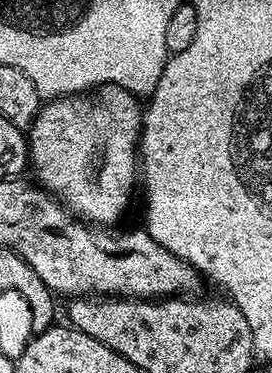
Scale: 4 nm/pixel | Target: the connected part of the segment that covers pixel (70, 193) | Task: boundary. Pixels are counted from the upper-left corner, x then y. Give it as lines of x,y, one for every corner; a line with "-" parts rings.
103,85
98,88
98,91
99,96
97,96
92,103
87,103
88,96
83,93
74,97
64,97
62,99
52,99
44,102
36,113
35,120
31,122
29,134
27,135
27,150
29,152
29,163
33,168
33,171
35,167
36,177
34,176
34,178
37,180
38,186
42,187
44,191
50,191
51,194
56,197
61,197
62,202
72,215
91,225
101,225
105,219
111,219
114,224
118,224
120,221
115,218
115,211
107,211
107,207
121,207
127,211
129,204
131,203
131,190
133,190
134,187
137,187
136,176
134,179
131,174
133,174
134,171
136,174
137,171
137,144
141,134
141,103
136,96
129,94
124,87

